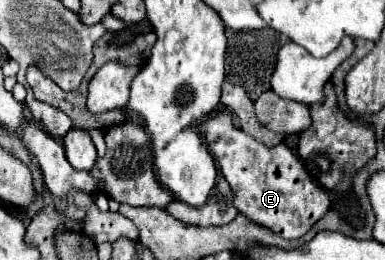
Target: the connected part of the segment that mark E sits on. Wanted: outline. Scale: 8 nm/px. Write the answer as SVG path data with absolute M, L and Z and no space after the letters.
M222 112L210 116L206 122L210 122L210 150L232 188L232 202L248 220L286 240L294 240L302 238L330 210L328 192L310 180L302 162L286 144L268 148L236 128L230 116Z

